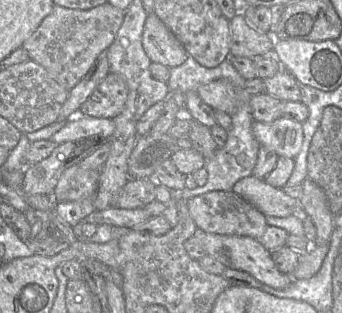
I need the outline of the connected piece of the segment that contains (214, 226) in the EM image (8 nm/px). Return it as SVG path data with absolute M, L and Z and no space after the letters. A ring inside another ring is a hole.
M209 191L187 200L189 213L198 229L218 235L260 238L266 228L266 216L254 205L231 191Z

